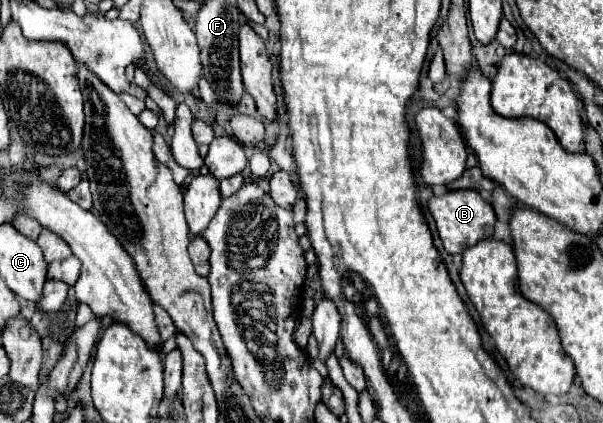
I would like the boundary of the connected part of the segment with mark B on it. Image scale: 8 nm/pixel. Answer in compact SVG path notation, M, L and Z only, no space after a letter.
M451 190L451 192L445 192L443 196L433 196L427 202L427 206L429 206L429 212L435 218L437 232L439 232L439 238L443 242L443 248L449 254L461 254L465 248L475 246L479 240L493 236L493 226L497 222L495 210L475 190Z

